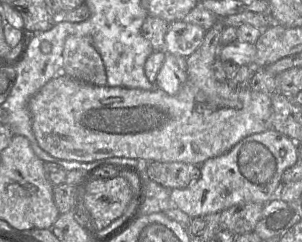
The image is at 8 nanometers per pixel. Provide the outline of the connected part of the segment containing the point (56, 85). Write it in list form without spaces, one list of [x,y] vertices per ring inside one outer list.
[[[218,20],[212,28],[206,31],[200,47],[193,54],[186,57],[187,79],[182,84],[176,95],[169,95],[158,87],[155,87],[152,90],[143,90],[137,88],[111,87],[108,85],[97,86],[71,78],[64,73],[59,73],[48,81],[33,97],[31,97],[28,102],[28,109],[30,111],[32,121],[32,131],[38,145],[53,157],[71,161],[92,162],[109,157],[125,157],[138,159],[139,161],[183,162],[200,166],[207,159],[217,157],[228,152],[243,138],[271,129],[272,96],[252,90],[249,87],[234,89],[227,81],[220,82],[214,77],[212,66],[218,58],[218,52],[221,47],[220,36],[224,28],[225,25],[222,21]]]

